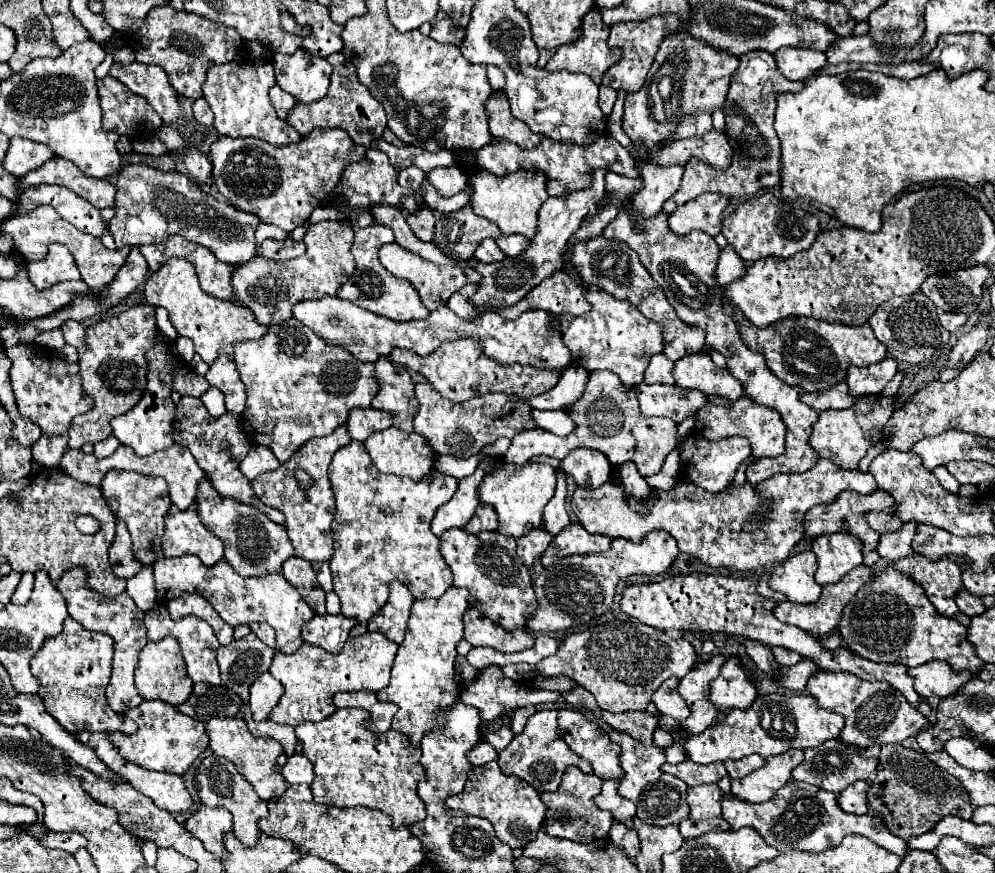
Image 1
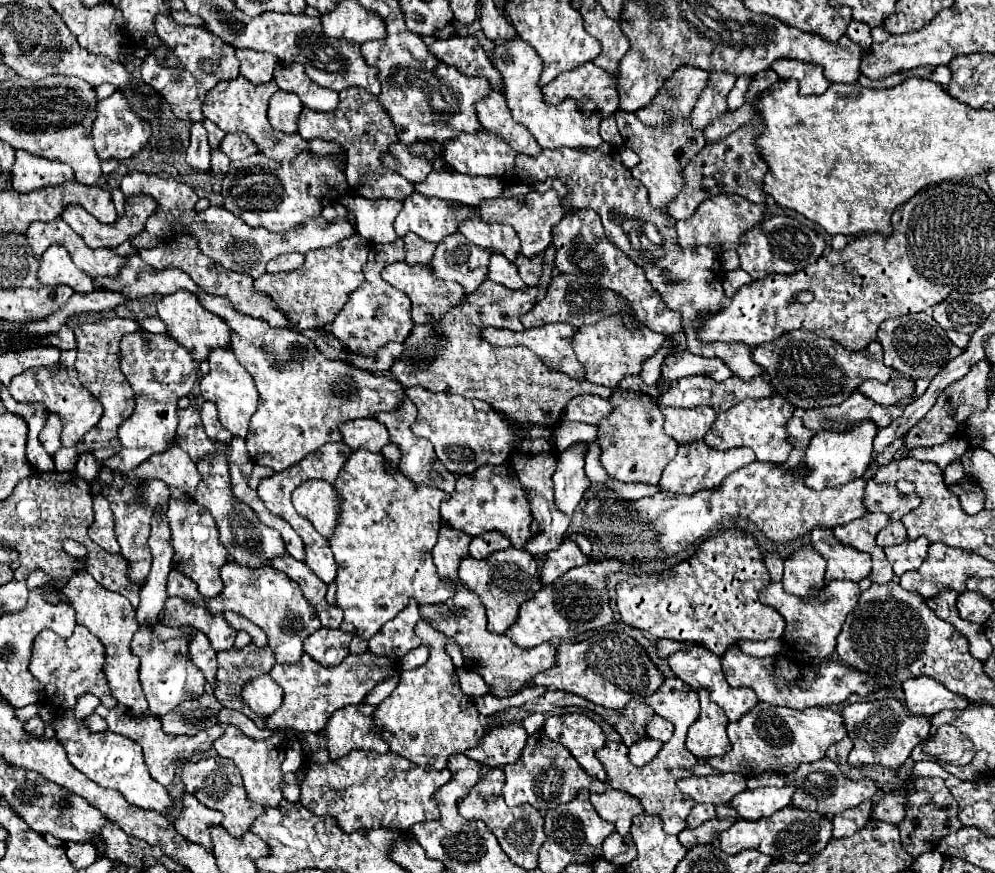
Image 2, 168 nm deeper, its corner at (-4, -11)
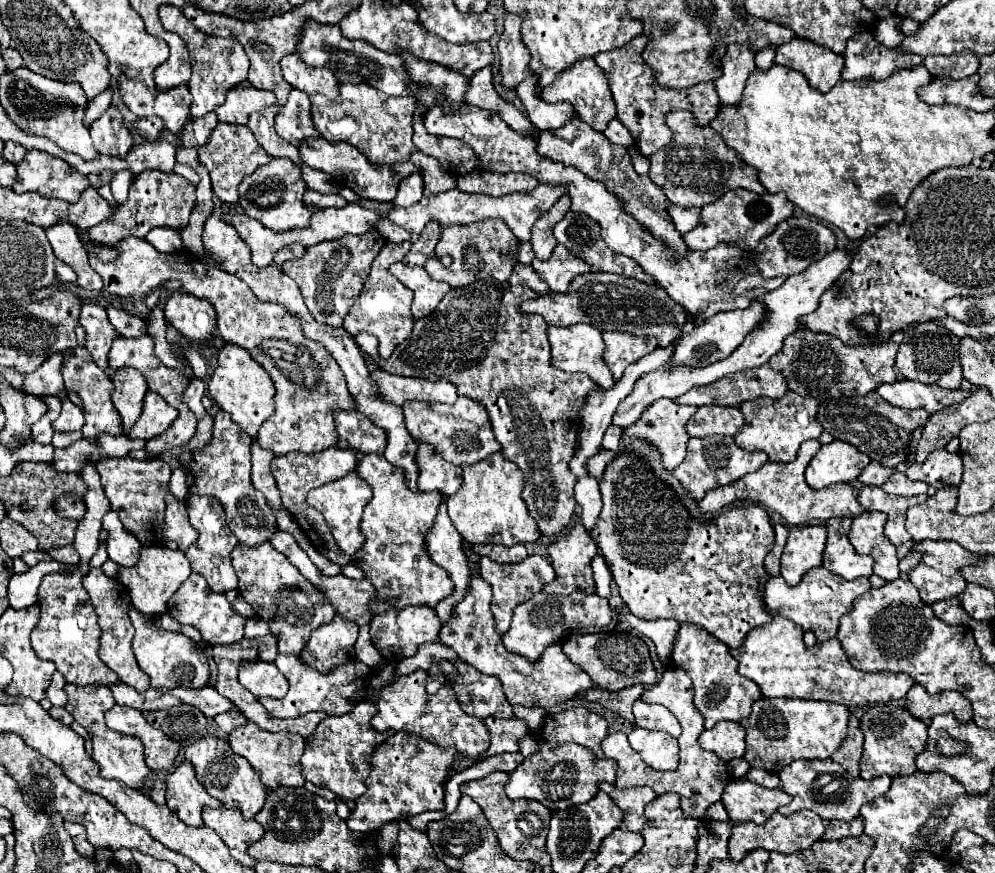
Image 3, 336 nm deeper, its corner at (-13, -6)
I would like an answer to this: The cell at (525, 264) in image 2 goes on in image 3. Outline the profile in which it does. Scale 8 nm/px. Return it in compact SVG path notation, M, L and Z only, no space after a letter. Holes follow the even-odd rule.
M558 244L554 248L550 260L544 260L544 262L534 260L532 268L536 270L536 274L540 274L540 278L550 286L552 292L566 292L566 288L574 276L592 272L592 268L584 260L568 254L566 246L562 246L562 244Z

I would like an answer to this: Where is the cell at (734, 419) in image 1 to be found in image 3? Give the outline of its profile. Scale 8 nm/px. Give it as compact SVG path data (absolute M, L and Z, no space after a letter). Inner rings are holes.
M788 390L782 398L756 398L742 402L744 426L734 436L736 444L744 450L762 450L772 462L792 462L802 442L818 438L822 426L814 420L818 412L818 402L814 398L802 398L796 392Z

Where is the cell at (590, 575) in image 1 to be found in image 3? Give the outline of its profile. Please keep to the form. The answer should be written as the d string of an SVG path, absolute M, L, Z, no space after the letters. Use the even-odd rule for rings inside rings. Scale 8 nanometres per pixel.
M576 590L576 594L568 596L554 596L554 594L534 594L528 602L522 606L516 606L512 626L502 636L502 642L508 650L518 652L526 656L528 660L538 660L546 646L554 642L564 642L564 638L578 628L602 628L610 624L612 620L612 608L606 598L600 598L596 592L584 594L582 590Z

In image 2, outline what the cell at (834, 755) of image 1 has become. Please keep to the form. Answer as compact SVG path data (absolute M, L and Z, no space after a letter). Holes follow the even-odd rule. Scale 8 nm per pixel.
M827 757L821 759L821 761L815 761L815 763L805 763L803 767L799 767L799 771L793 771L793 773L785 775L785 783L787 785L793 783L797 787L789 807L803 809L803 811L815 811L815 813L821 813L821 815L827 815L827 817L843 813L851 807L857 807L859 803L863 803L867 799L873 799L873 795L877 793L875 781L863 779L863 781L855 783L855 781L843 777L839 767Z

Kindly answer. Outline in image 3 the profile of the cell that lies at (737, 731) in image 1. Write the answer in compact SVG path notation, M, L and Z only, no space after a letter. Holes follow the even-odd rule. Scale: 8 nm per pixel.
M760 698L752 714L740 724L746 730L744 760L752 768L778 772L794 760L826 760L848 736L850 710L834 702L810 702L794 698Z

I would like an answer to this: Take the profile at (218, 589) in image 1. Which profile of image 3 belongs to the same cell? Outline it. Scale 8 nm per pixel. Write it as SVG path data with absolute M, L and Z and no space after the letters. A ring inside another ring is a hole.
M264 542L258 548L248 548L238 544L232 550L232 566L238 576L238 590L242 598L256 610L258 618L270 624L270 632L278 640L280 654L300 654L312 634L322 624L332 622L336 616L334 608L326 602L322 592L318 592L302 574L278 554L270 542Z

